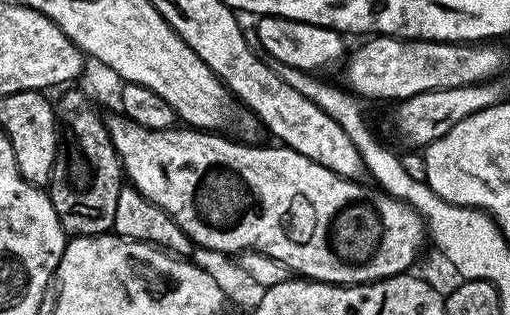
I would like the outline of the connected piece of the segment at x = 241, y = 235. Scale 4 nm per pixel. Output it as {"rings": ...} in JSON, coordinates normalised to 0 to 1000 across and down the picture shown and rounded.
{"rings":[[[243,362],[214,368],[214,435],[229,479],[229,498],[237,505],[241,559],[259,594],[267,597],[280,629],[288,629],[304,654],[312,654],[341,705],[367,743],[388,790],[412,787],[418,800],[514,800],[547,832],[565,844],[569,867],[590,883],[620,889],[631,902],[725,902],[729,889],[749,889],[761,876],[782,876],[804,860],[802,851],[818,825],[825,800],[825,771],[835,771],[837,740],[824,679],[763,622],[737,590],[706,571],[682,571],[649,540],[641,527],[625,527],[625,514],[610,514],[610,502],[594,502],[578,476],[557,463],[535,463],[543,470],[504,470],[496,451],[467,451],[441,425],[396,425],[388,410],[369,400],[341,400],[337,406],[290,406],[273,400],[273,387],[253,378]]]}

